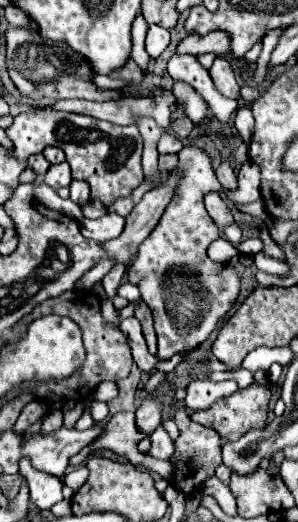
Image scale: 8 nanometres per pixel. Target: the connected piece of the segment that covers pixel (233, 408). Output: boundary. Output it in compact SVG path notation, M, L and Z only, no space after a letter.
M258 370L254 374L254 382L248 388L242 388L226 398L220 398L216 404L212 404L208 410L200 410L194 412L190 418L202 426L214 428L216 432L220 432L220 436L228 442L238 440L244 432L248 432L248 428L264 428L266 418L268 418L268 402L270 402L270 382L266 378L264 370Z

